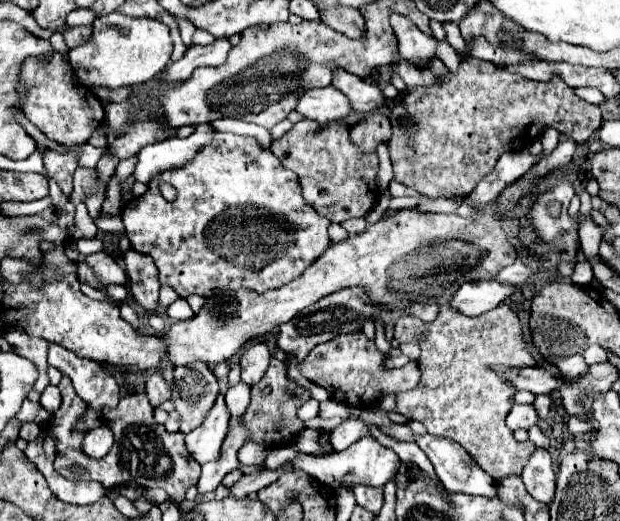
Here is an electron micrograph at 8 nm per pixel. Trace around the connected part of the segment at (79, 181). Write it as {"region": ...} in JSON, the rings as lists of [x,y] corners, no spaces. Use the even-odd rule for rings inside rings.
{"region":[[[79,166],[73,176],[73,194],[69,200],[87,204],[91,218],[97,218],[101,214],[103,196],[105,196],[105,186],[99,182],[97,170]]]}

